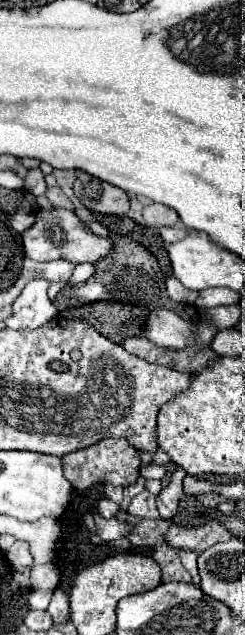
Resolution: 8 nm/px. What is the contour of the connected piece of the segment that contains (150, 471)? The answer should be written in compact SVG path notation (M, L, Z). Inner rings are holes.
M147 464L147 466L141 466L141 476L143 478L163 478L167 474L167 470L163 466L157 466L157 464Z

